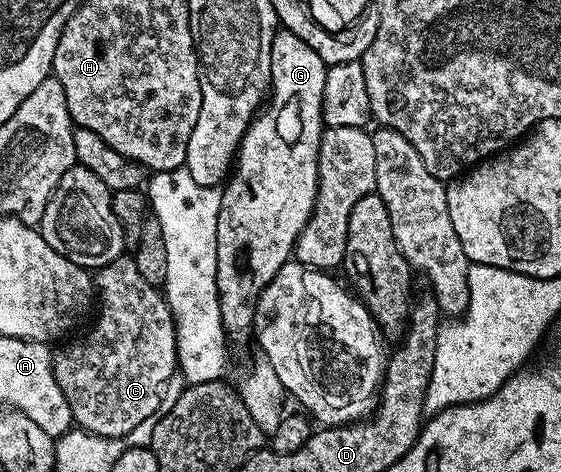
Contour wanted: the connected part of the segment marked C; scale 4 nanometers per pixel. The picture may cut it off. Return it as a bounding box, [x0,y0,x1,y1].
[53,255,176,439]

